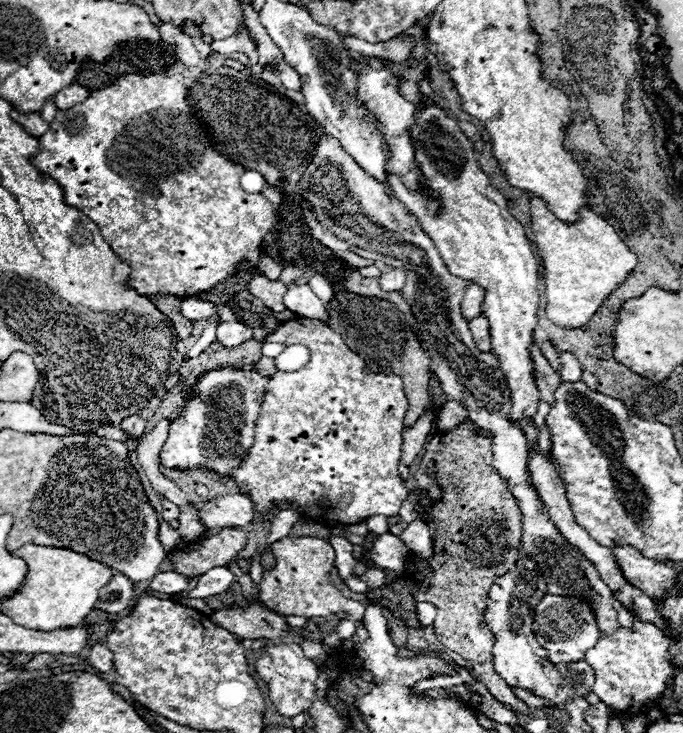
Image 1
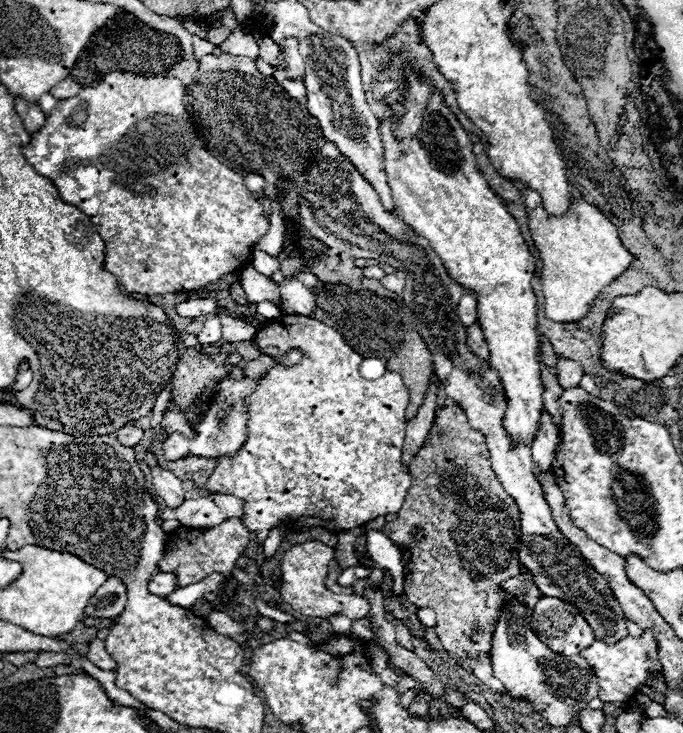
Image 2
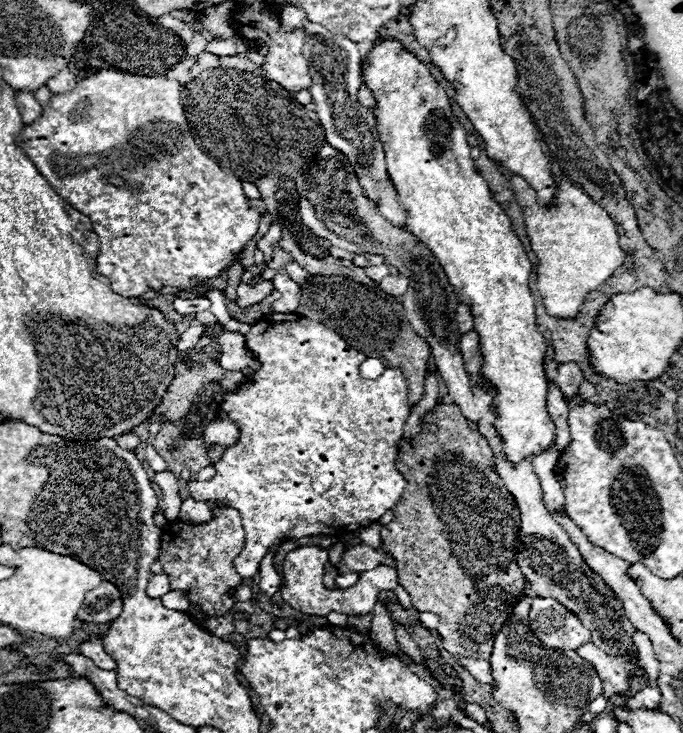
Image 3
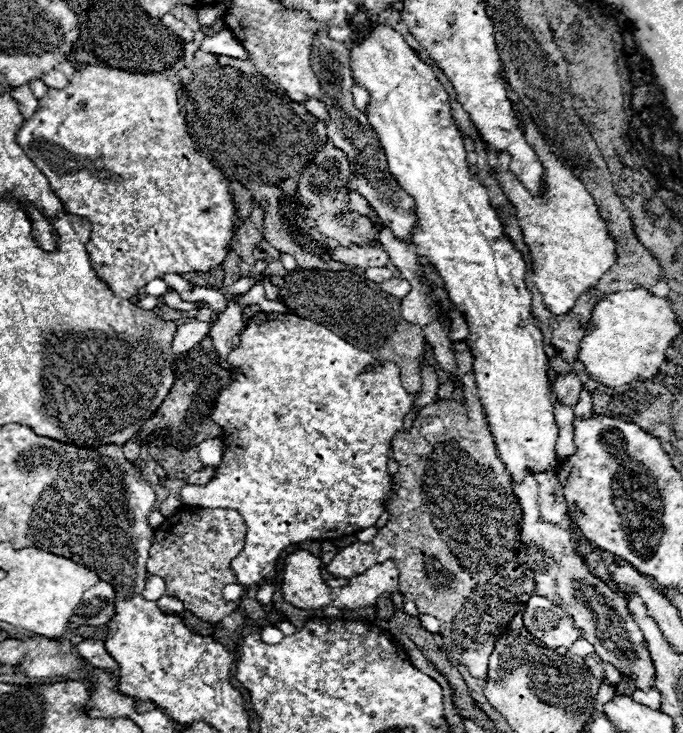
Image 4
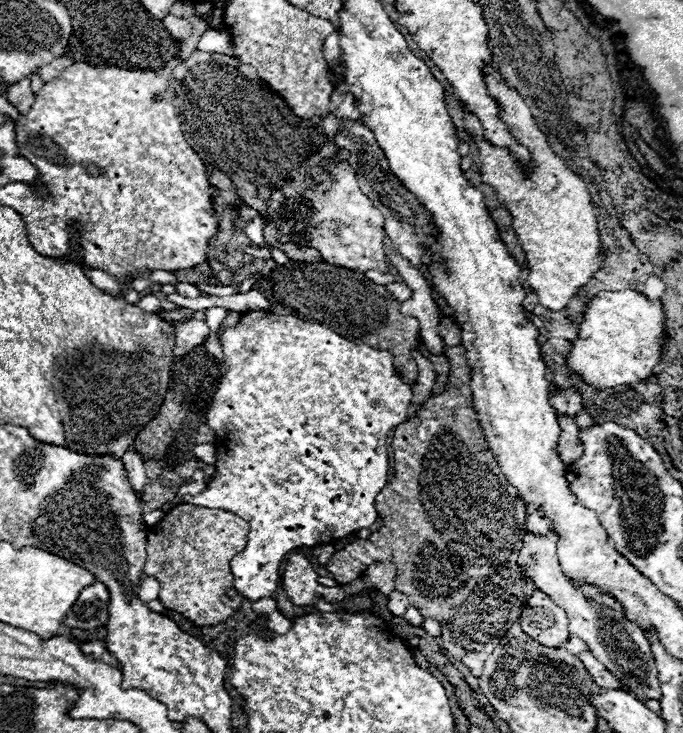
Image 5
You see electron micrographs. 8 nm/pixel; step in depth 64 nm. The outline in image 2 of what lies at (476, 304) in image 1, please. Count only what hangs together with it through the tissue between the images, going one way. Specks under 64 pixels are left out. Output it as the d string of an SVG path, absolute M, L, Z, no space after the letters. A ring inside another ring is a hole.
M466 292L458 302L458 316L464 326L472 326L476 322L476 296L472 292Z

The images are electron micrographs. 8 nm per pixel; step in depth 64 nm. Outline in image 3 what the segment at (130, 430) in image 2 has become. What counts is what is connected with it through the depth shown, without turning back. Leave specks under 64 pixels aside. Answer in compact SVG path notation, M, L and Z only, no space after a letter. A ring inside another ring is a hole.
M130 432L130 434L126 434L126 436L116 438L116 442L118 442L124 450L130 450L130 452L136 452L136 448L140 446L140 438L138 438L134 432Z

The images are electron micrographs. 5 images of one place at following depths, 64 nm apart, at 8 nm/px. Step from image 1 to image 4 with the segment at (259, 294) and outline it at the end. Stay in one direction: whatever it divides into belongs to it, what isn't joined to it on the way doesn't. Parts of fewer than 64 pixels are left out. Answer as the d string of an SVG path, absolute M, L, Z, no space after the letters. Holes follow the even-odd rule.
M234 302L228 304L228 308L220 314L218 322L210 328L210 338L214 342L216 352L220 358L228 358L228 352L232 344L238 340L238 334L242 332L244 322L242 322L242 308L238 308Z

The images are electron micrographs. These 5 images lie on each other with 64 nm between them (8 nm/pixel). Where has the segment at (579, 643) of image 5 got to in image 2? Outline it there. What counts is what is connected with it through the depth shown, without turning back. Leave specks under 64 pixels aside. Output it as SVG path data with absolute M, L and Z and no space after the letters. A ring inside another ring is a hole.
M646 630L642 638L628 636L628 638L620 640L616 646L608 646L608 644L602 644L596 640L588 648L584 648L580 652L580 656L586 658L588 664L592 664L592 668L598 676L598 682L600 682L598 698L604 702L630 702L632 696L636 694L636 688L646 682L650 672L660 674L660 662L656 658L656 640L650 630Z

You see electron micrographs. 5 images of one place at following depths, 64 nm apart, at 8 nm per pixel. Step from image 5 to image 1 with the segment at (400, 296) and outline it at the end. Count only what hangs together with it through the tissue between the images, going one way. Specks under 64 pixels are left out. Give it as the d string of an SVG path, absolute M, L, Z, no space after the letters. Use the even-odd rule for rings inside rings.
M394 268L380 276L380 288L386 292L400 292L404 288L404 282L406 282L406 274L400 268Z

